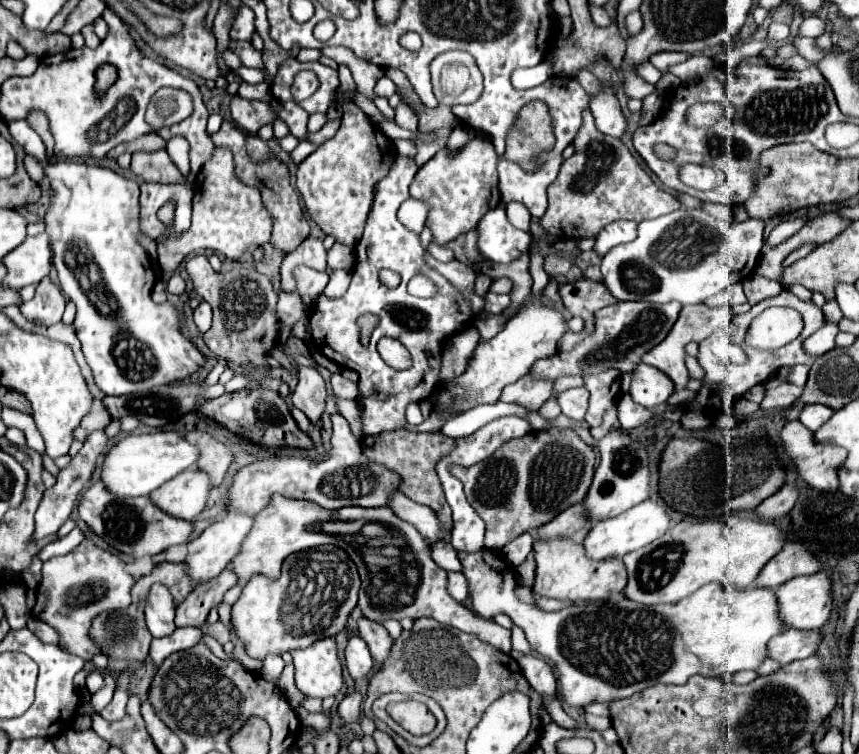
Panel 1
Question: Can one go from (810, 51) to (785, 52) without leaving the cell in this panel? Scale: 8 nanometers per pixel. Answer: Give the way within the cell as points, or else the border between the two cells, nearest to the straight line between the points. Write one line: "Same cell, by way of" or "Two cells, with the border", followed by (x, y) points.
Two cells, with the border (791, 43), (792, 45), (794, 45), (794, 47), (796, 47), (796, 53), (798, 54)

